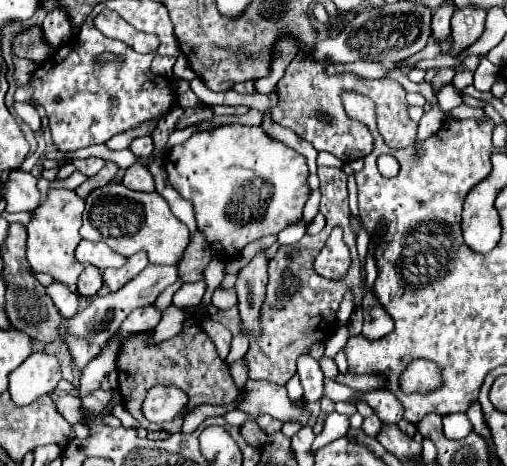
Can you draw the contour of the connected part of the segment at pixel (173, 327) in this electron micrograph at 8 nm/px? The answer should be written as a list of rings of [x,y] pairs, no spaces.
[[[169,305],[169,309],[163,311],[163,319],[155,327],[157,329],[157,337],[155,339],[157,341],[165,341],[165,339],[173,337],[175,333],[181,331],[181,325],[183,325],[185,319],[187,319],[187,315],[181,309],[177,309],[175,305]]]

